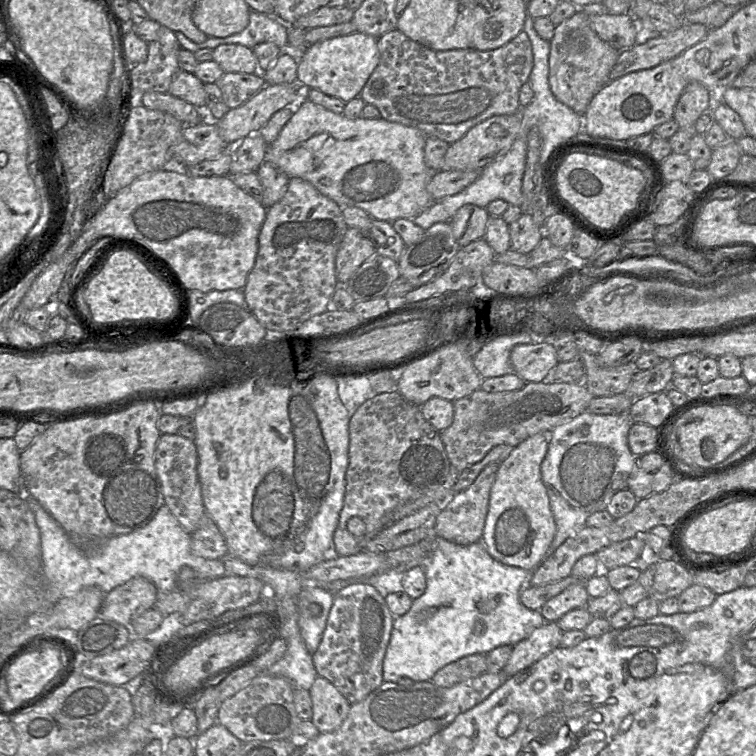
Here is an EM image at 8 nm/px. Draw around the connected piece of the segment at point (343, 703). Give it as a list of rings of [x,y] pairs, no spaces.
[[[317,676],[310,688],[312,722],[321,733],[338,730],[347,718],[351,704],[326,678]]]

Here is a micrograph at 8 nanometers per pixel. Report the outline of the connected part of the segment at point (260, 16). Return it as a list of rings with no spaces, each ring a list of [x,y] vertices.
[[[250,9],[249,23],[240,33],[225,37],[208,39],[200,44],[194,43],[182,32],[174,32],[181,48],[193,53],[200,49],[215,49],[222,44],[241,44],[249,48],[262,42],[273,42],[282,50],[288,49],[288,25],[274,15],[267,15]]]

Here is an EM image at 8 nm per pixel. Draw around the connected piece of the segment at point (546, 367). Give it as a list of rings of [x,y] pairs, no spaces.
[[[544,340],[537,344],[518,344],[511,353],[514,372],[528,382],[543,382],[550,379],[559,360],[557,348]]]

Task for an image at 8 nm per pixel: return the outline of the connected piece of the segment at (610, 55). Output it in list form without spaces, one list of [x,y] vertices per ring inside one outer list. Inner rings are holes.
[[[579,9],[573,16],[570,18],[564,20],[561,22],[559,25],[555,27],[555,32],[554,36],[550,42],[550,54],[549,54],[549,86],[550,89],[554,95],[554,97],[570,109],[572,109],[575,113],[578,115],[584,115],[591,100],[593,97],[605,86],[607,85],[610,81],[610,72],[612,68],[614,67],[620,51],[611,46],[610,44],[604,42],[601,40],[597,34],[593,31],[590,25],[590,16],[589,16],[589,10],[594,10],[594,9]]]

